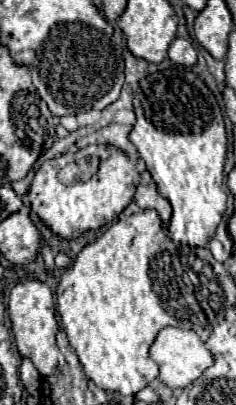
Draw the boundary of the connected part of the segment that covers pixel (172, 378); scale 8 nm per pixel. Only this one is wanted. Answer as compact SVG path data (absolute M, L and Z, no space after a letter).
M164 327L154 345L150 347L150 357L158 363L160 367L160 381L172 389L176 387L186 387L192 381L196 381L208 367L212 367L212 353L206 347L206 343L194 333L194 331L184 331L178 327Z

